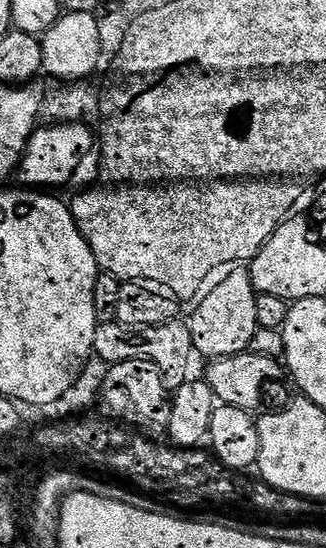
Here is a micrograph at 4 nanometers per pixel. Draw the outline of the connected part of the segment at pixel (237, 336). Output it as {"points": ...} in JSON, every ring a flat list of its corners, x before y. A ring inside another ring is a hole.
{"points":[[244,268,236,275,231,275,231,282,237,285,232,299,217,296,215,293,209,298,201,298,197,310,190,315,193,347,199,349,208,357,208,360,230,358,234,354,243,354,256,338,256,300,258,294,253,289,249,271]]}

